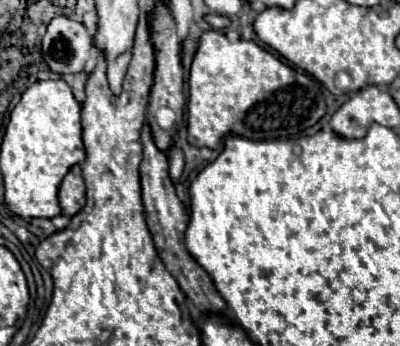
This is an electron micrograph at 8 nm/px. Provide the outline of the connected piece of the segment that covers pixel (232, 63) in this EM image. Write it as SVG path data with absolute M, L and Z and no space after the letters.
M221 31L201 35L187 103L187 141L193 147L217 149L229 133L247 139L299 139L327 113L321 83L283 63L253 41L229 41Z

